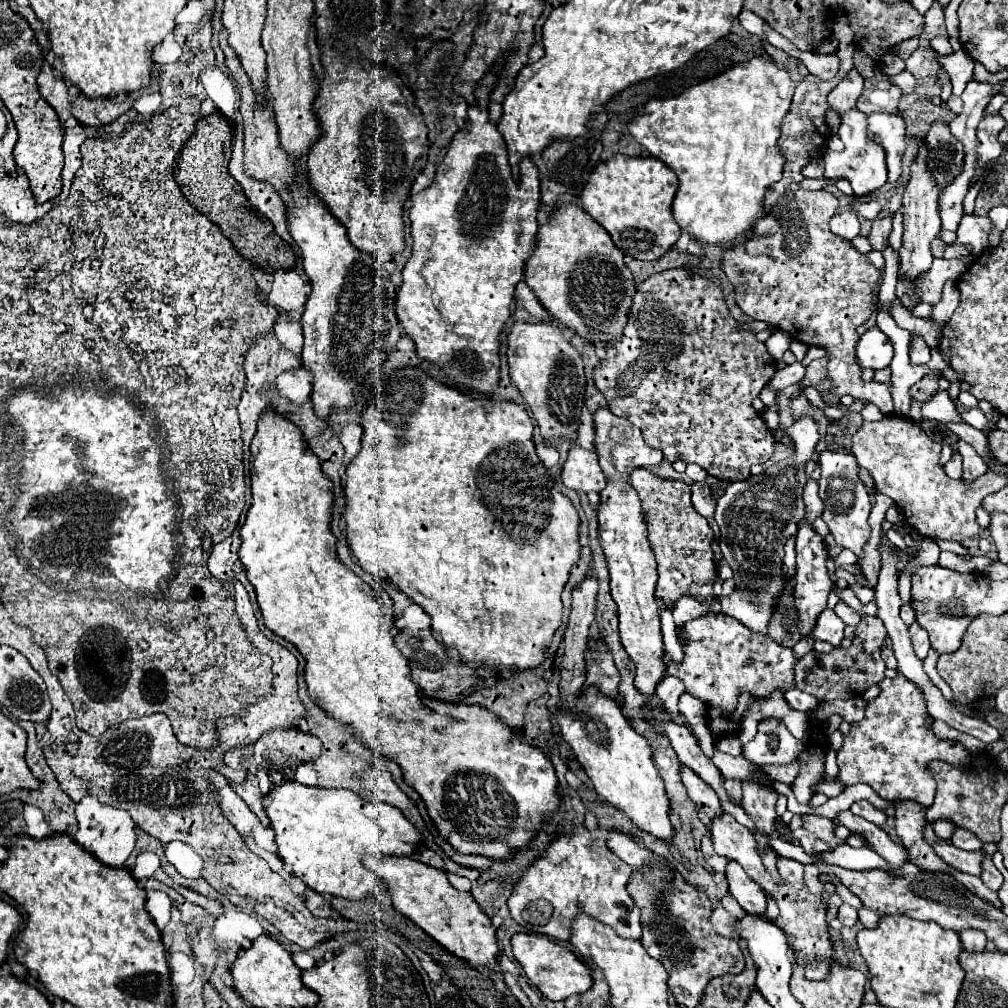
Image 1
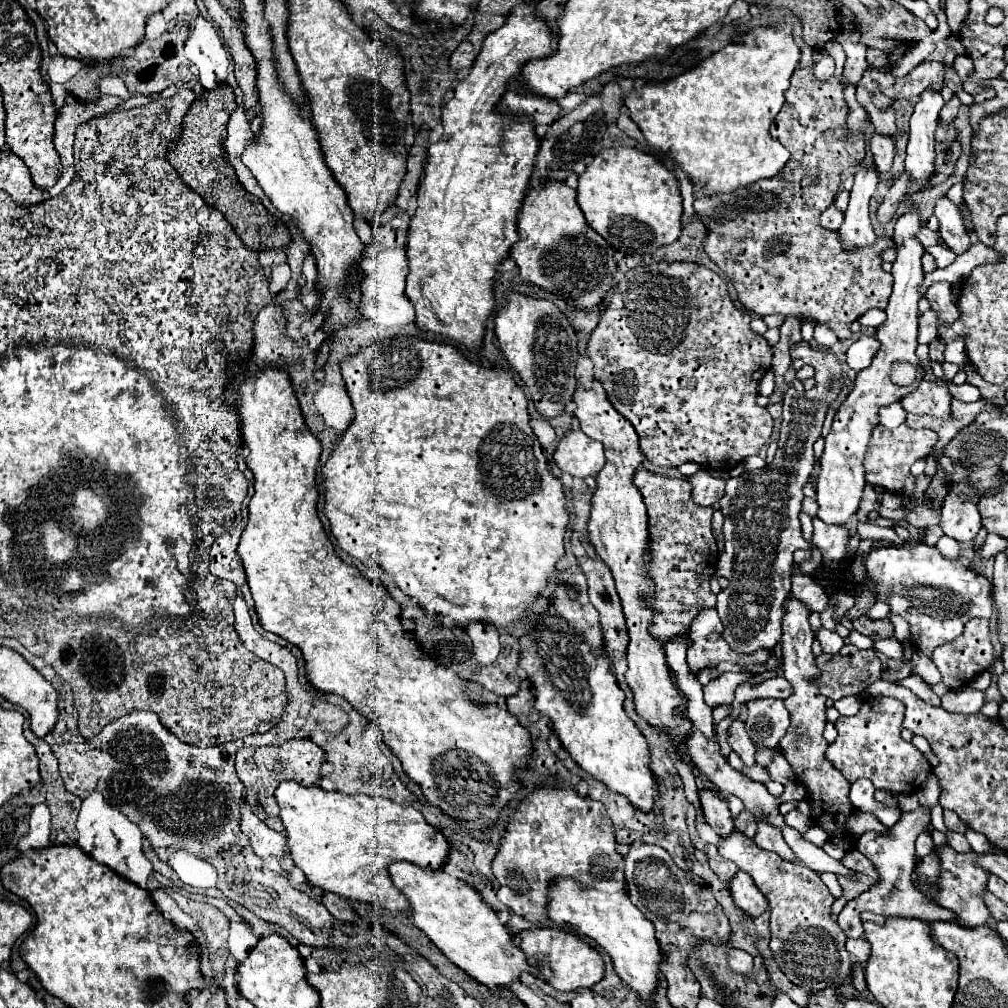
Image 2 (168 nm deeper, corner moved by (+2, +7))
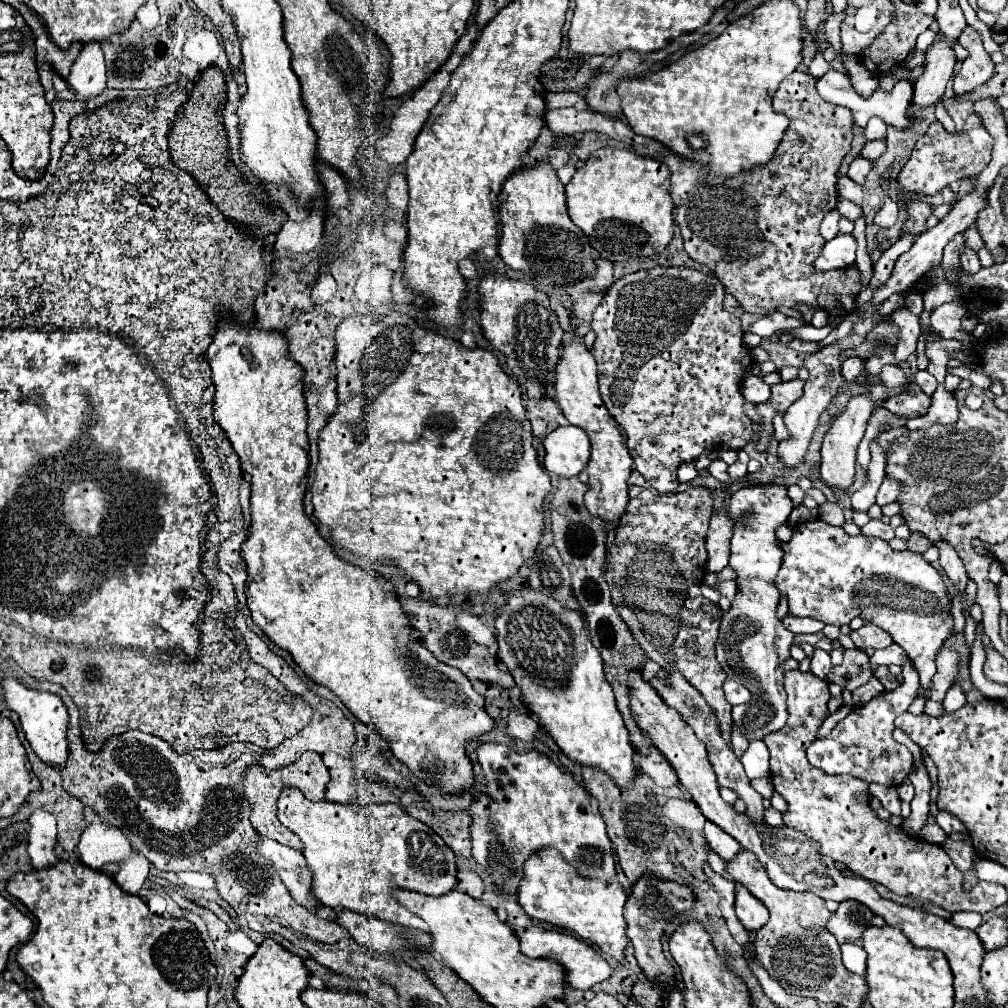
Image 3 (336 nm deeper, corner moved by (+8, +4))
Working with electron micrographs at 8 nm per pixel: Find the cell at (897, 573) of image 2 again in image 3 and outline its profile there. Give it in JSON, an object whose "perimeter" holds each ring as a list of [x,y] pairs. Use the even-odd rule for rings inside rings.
{"perimeter":[[[821,518],[801,522],[793,528],[793,536],[789,542],[779,544],[783,550],[783,564],[779,568],[779,574],[775,576],[775,586],[781,596],[789,602],[789,614],[791,616],[807,616],[821,620],[823,624],[843,626],[849,624],[853,618],[863,618],[871,624],[877,624],[885,632],[893,636],[893,642],[899,644],[911,662],[915,664],[921,686],[925,690],[925,696],[919,696],[909,706],[909,712],[913,716],[923,714],[923,704],[927,700],[931,678],[935,676],[935,656],[941,648],[941,644],[951,636],[953,618],[949,614],[951,608],[951,596],[945,592],[943,576],[923,560],[921,554],[913,554],[909,550],[895,552],[885,540],[881,538],[869,538],[869,536],[849,536],[843,528],[831,526],[823,522]]]}

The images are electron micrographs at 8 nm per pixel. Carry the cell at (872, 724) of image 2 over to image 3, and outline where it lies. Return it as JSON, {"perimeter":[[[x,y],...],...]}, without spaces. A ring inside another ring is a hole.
{"perimeter":[[[913,666],[903,668],[903,684],[893,692],[881,692],[871,702],[861,708],[855,708],[847,718],[843,718],[829,736],[817,738],[807,748],[807,760],[827,772],[827,774],[851,774],[865,782],[877,782],[883,786],[901,786],[901,782],[909,776],[913,766],[911,752],[893,740],[893,722],[899,714],[907,712],[911,702],[915,700],[915,692],[919,688],[919,674]]]}

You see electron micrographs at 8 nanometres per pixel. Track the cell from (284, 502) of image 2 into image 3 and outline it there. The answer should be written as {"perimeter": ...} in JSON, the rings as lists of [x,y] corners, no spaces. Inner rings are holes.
{"perimeter":[[[219,308],[217,312],[219,324],[207,348],[207,360],[215,384],[215,420],[233,444],[243,472],[251,476],[251,534],[241,554],[249,570],[245,594],[253,622],[275,646],[287,650],[313,682],[327,686],[355,718],[377,726],[395,758],[405,762],[417,778],[427,784],[437,784],[441,792],[463,792],[473,784],[465,746],[471,736],[489,732],[495,726],[485,712],[483,696],[473,690],[461,670],[441,664],[421,642],[409,636],[413,626],[401,608],[395,586],[379,572],[353,566],[339,558],[333,546],[307,518],[303,510],[305,476],[309,468],[309,442],[305,434],[307,410],[303,396],[305,372],[289,358],[285,334],[263,328],[241,328],[227,310]]]}

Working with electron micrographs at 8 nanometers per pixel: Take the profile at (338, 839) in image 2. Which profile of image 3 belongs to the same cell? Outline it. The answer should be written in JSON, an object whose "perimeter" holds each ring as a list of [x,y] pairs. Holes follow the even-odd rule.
{"perimeter":[[[285,788],[277,806],[281,824],[305,844],[303,856],[313,872],[313,894],[323,906],[345,908],[429,932],[427,924],[405,910],[393,896],[397,888],[443,896],[457,884],[455,854],[427,824],[411,818],[399,804],[361,806],[327,800],[311,802],[295,788]]]}

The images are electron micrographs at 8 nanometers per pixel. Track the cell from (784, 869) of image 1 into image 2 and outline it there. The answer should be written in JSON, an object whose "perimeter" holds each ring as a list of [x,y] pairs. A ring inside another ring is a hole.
{"perimeter":[[[759,821],[757,827],[759,827],[759,829],[757,829],[757,835],[755,835],[753,841],[755,841],[761,849],[775,851],[775,853],[779,853],[779,857],[785,859],[785,861],[797,861],[797,857],[793,857],[793,851],[789,849],[789,845],[785,845],[779,829],[773,829],[771,825],[765,825],[765,821]]]}

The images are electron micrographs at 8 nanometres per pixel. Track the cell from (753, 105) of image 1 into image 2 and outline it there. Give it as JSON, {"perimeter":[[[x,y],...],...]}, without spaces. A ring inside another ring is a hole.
{"perimeter":[[[757,27],[743,37],[743,43],[727,45],[695,69],[659,85],[633,89],[625,97],[625,105],[629,109],[629,117],[643,131],[649,147],[675,161],[675,169],[683,171],[705,195],[731,193],[759,179],[777,175],[789,161],[789,151],[771,137],[769,127],[783,107],[783,93],[789,89],[789,79],[799,57],[801,51],[793,41],[791,27]]]}

